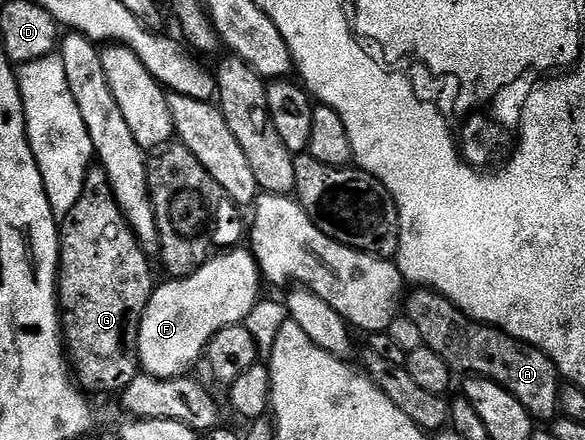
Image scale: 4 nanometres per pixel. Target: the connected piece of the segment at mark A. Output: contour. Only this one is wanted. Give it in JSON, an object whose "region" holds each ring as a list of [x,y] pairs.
{"region":[[[413,288],[407,294],[402,309],[410,323],[418,327],[423,348],[434,351],[434,355],[445,361],[449,369],[460,375],[485,377],[506,387],[506,391],[510,391],[510,395],[514,395],[514,399],[526,407],[533,422],[551,423],[556,420],[560,411],[558,395],[562,378],[554,363],[541,349],[515,341],[511,335],[492,325],[473,321],[435,289]]]}

